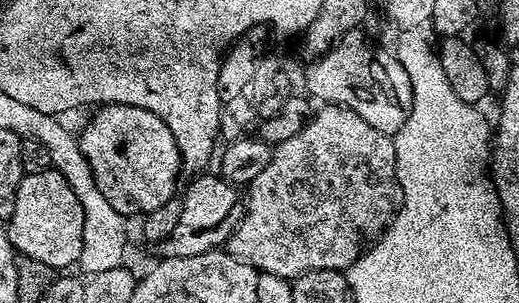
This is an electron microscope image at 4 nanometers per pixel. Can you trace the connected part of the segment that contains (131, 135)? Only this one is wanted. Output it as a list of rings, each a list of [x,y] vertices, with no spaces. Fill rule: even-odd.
[[[103,105],[79,133],[81,150],[93,174],[95,183],[103,195],[107,195],[107,203],[115,207],[126,219],[155,211],[155,207],[163,207],[163,203],[174,200],[177,189],[177,176],[183,173],[181,164],[181,146],[175,143],[175,135],[171,135],[171,127],[159,119],[151,111],[143,107],[130,105]]]

